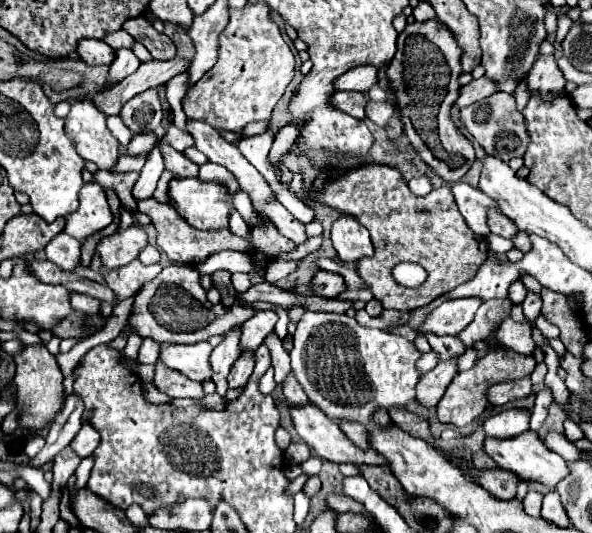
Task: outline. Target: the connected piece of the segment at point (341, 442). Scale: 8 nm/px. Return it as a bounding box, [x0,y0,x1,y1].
[289,404,387,464]

